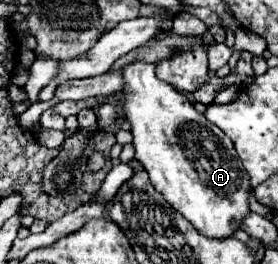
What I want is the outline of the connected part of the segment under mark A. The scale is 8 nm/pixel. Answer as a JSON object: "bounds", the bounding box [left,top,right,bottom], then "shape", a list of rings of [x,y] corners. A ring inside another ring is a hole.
{"bounds":[123,62,251,238],"shape":[[[135,62],[125,68],[123,78],[125,78],[123,112],[133,126],[131,132],[133,132],[135,158],[147,170],[151,184],[165,196],[165,200],[175,210],[179,210],[193,224],[193,228],[199,234],[205,234],[207,238],[231,238],[241,228],[241,222],[249,214],[251,184],[249,174],[245,172],[229,136],[225,136],[201,112],[197,112],[185,94],[161,82],[155,76],[153,64]]]}

